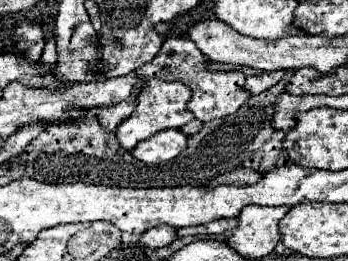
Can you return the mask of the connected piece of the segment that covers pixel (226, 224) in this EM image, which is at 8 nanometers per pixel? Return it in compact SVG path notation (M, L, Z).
M217 219L217 221L211 221L211 223L205 223L203 227L195 227L191 231L193 233L207 233L207 235L215 235L215 233L223 233L223 235L231 235L231 231L237 227L237 219Z

